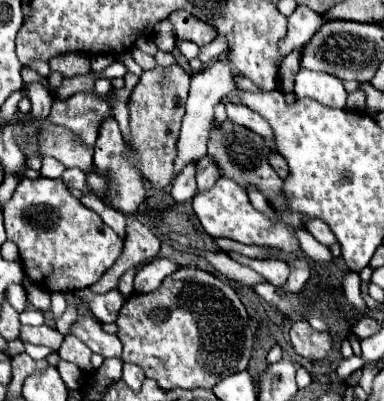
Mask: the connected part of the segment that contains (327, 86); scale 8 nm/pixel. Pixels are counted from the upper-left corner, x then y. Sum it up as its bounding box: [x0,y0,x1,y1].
[294,68,346,108]

